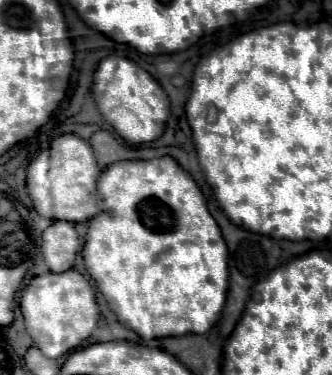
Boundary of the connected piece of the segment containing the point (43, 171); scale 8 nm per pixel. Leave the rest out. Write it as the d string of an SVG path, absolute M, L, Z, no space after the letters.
M59 135L51 141L51 169L49 169L49 153L41 151L31 163L29 167L35 171L35 177L49 177L47 179L33 179L33 171L27 171L27 187L31 189L31 203L33 207L37 205L37 201L45 201L51 197L51 207L53 207L53 219L63 219L63 221L71 221L71 223L83 223L89 221L91 217L95 217L99 213L97 209L97 191L95 191L95 183L97 177L101 173L93 149L89 147L89 143L77 135Z

